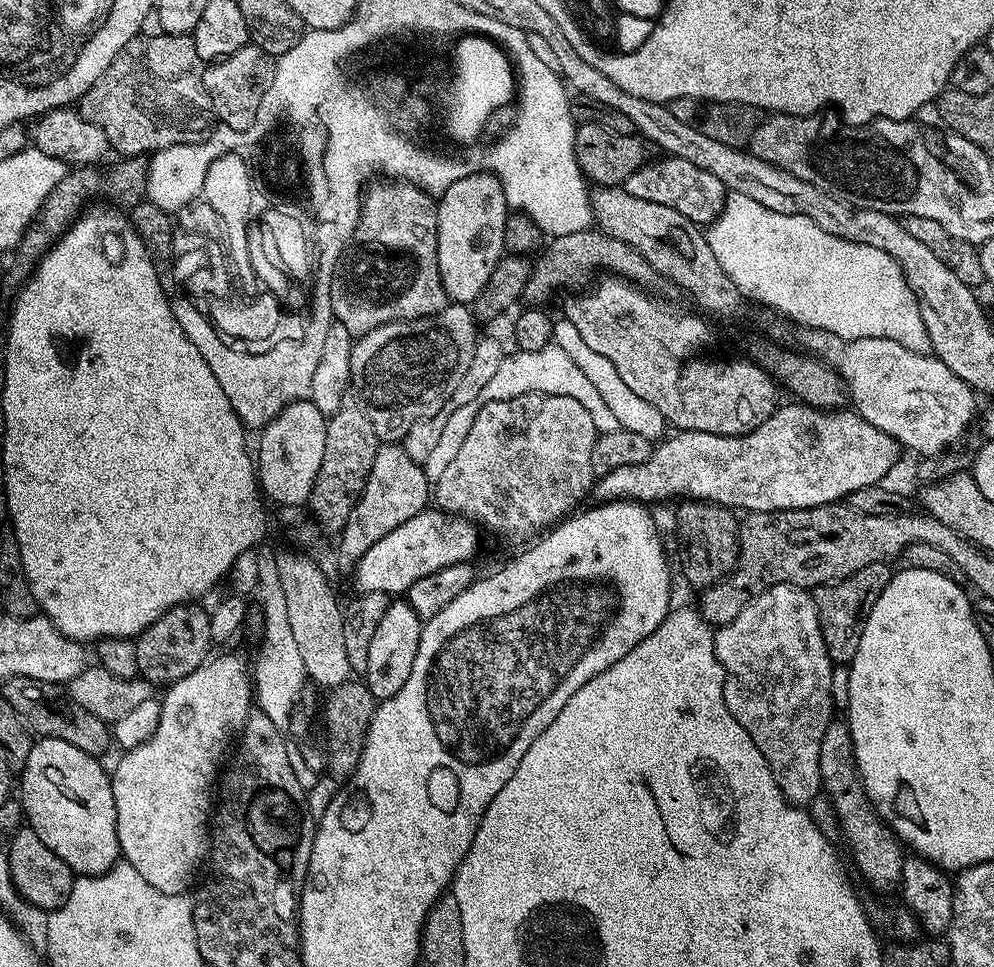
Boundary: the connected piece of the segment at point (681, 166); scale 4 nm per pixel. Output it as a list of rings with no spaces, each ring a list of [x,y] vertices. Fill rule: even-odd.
[[[665,155],[664,160],[653,159],[642,165],[630,178],[623,182],[623,188],[634,198],[642,198],[642,202],[654,202],[658,206],[670,206],[670,210],[678,210],[690,222],[707,226],[717,220],[724,209],[726,189],[724,184],[710,174],[710,170],[701,170],[694,162],[686,162],[686,158]]]

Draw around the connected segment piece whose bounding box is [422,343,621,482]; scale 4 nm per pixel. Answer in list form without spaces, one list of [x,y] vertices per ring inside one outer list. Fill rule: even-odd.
[[[551,343],[542,350],[524,352],[516,350],[513,353],[510,352],[504,356],[497,373],[482,386],[478,398],[468,402],[465,406],[458,407],[449,418],[446,418],[446,426],[442,426],[441,440],[434,445],[434,454],[430,454],[430,458],[422,466],[429,481],[435,482],[438,478],[442,478],[443,472],[450,467],[450,462],[454,462],[458,449],[462,447],[462,438],[466,438],[474,418],[477,417],[478,410],[491,401],[505,401],[509,398],[521,397],[526,393],[546,393],[548,396],[570,397],[581,402],[582,406],[589,411],[597,433],[613,432],[621,428],[599,391],[562,348]]]

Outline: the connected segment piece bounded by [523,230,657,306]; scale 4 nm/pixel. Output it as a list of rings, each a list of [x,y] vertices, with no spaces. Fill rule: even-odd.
[[[599,230],[566,234],[549,239],[539,256],[540,261],[537,259],[532,265],[530,282],[526,282],[526,290],[523,295],[523,299],[528,300],[527,303],[532,306],[547,305],[546,302],[551,298],[552,292],[558,291],[559,288],[579,289],[581,287],[579,284],[591,272],[618,276],[632,281],[637,286],[648,286],[651,280],[657,279],[656,271],[649,266],[646,258],[642,258],[642,254],[638,254],[638,250],[626,246],[626,242],[618,242],[614,238],[610,238],[605,232]]]

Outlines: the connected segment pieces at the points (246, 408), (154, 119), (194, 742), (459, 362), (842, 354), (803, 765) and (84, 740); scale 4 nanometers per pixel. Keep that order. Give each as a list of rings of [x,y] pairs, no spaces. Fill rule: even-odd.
[[[292,302],[284,332],[262,338],[236,338],[229,330],[220,340],[208,342],[203,350],[198,346],[198,350],[206,358],[206,366],[214,370],[228,368],[228,376],[218,375],[218,386],[230,398],[230,406],[234,406],[234,414],[238,414],[245,429],[263,430],[289,404],[309,399],[314,370],[322,355],[324,331],[318,321],[309,319],[306,306]]]
[[[191,35],[135,36],[133,40],[126,42],[126,46],[116,50],[114,62],[108,63],[99,78],[84,89],[84,95],[78,100],[78,111],[81,116],[94,122],[94,126],[98,126],[102,134],[106,134],[109,145],[115,151],[117,148],[119,155],[124,158],[144,156],[148,152],[160,154],[164,148],[175,144],[194,144],[214,124],[212,99],[210,94],[206,94],[204,85],[204,70],[205,65],[198,58],[198,50]]]
[[[213,655],[205,660],[202,666],[198,666],[198,670],[186,674],[186,678],[176,680],[173,684],[167,685],[165,692],[168,693],[162,696],[160,721],[156,727],[156,733],[149,738],[147,744],[140,744],[136,748],[127,749],[123,753],[124,757],[117,762],[116,769],[111,769],[110,772],[121,857],[130,866],[134,866],[134,870],[138,870],[138,874],[142,874],[142,878],[146,878],[146,882],[150,882],[150,886],[154,886],[154,890],[162,890],[162,894],[170,894],[171,896],[187,893],[189,891],[187,889],[188,883],[191,882],[192,875],[199,868],[202,868],[202,865],[205,863],[210,851],[210,817],[214,812],[214,785],[217,783],[218,773],[221,771],[234,741],[243,733],[244,724],[248,721],[248,717],[254,708],[254,680],[250,675],[249,665],[244,665],[236,656],[215,656]]]
[[[450,302],[436,316],[390,322],[386,326],[370,330],[366,336],[355,337],[350,350],[350,384],[363,404],[370,418],[370,426],[374,426],[374,434],[380,441],[385,444],[403,441],[410,426],[431,421],[444,409],[454,390],[458,390],[458,382],[462,382],[462,377],[466,375],[470,358],[474,358],[474,346],[478,339],[476,327],[478,321],[472,315],[469,305]],[[385,339],[386,352],[373,352],[372,341],[382,342]]]
[[[801,327],[799,332],[799,347],[809,357],[815,357],[839,373],[854,411],[866,418],[866,422],[870,422],[872,426],[878,426],[883,432],[895,437],[907,451],[915,452],[921,457],[938,456],[951,449],[951,444],[958,443],[963,438],[964,431],[971,426],[972,415],[976,412],[977,393],[938,357],[928,352],[915,352],[902,346],[902,342],[894,342],[890,338],[843,340],[821,328]]]
[[[773,584],[771,588],[756,593],[756,597],[745,606],[742,614],[738,614],[738,618],[734,618],[734,622],[715,629],[714,650],[724,668],[724,697],[730,714],[738,718],[738,726],[742,726],[758,750],[762,750],[781,796],[785,796],[791,804],[808,806],[822,792],[818,750],[822,750],[822,734],[826,734],[826,726],[834,718],[834,665],[822,638],[815,595],[796,584]]]
[[[15,676],[2,686],[2,698],[22,714],[24,721],[37,737],[58,738],[70,742],[70,746],[78,746],[78,750],[86,750],[86,754],[100,758],[113,743],[109,725],[102,718],[90,714],[90,710],[78,706],[78,702],[70,699],[57,685],[47,684],[41,680],[31,680],[25,676]]]

